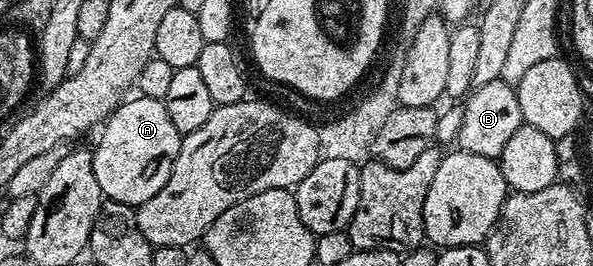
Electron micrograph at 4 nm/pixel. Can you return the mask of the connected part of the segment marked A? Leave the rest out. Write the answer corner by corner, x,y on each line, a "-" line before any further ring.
132,97
108,115
99,131
100,143
92,150
92,159
94,176
105,199
138,207
170,180
170,168
174,168
182,136
170,121
170,112
166,112
161,99

